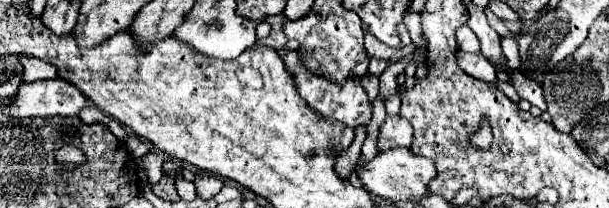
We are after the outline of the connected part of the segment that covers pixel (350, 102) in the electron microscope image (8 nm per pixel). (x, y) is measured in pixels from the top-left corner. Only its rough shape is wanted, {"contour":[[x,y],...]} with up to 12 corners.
{"contour":[[284,59],[298,93],[328,119],[368,125],[372,103],[356,79],[334,85]]}

